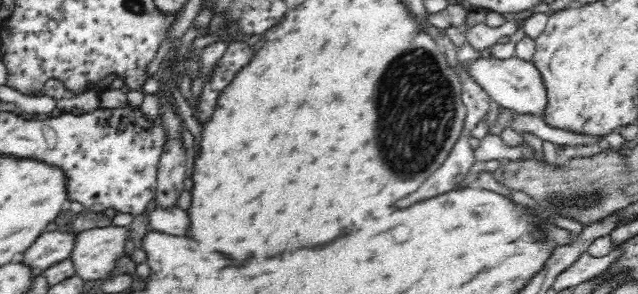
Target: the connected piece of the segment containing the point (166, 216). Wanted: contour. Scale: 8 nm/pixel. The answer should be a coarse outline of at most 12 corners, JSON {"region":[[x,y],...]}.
{"region":[[156,204],[148,212],[152,230],[182,236],[189,219],[178,206]]}

